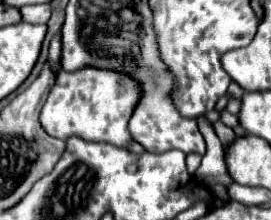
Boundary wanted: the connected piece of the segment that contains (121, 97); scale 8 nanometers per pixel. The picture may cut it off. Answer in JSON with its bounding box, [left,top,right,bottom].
[40,67,144,149]

